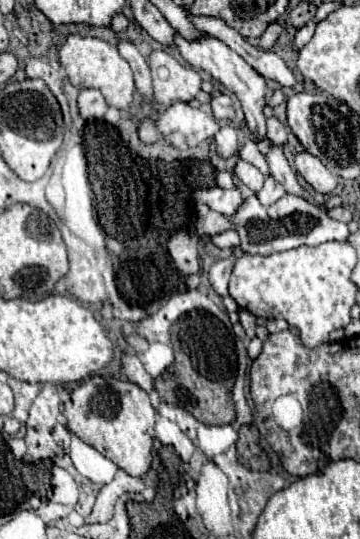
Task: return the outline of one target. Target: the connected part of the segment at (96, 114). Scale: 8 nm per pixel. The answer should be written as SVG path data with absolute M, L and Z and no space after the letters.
M81 89L77 105L79 105L79 115L83 119L101 119L107 111L107 103L101 91L95 89Z

